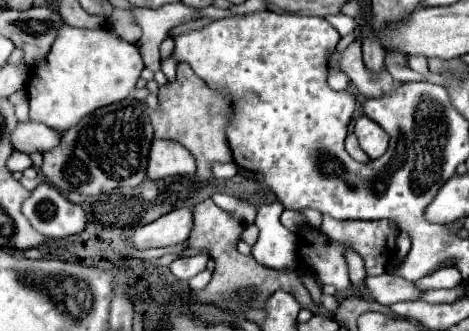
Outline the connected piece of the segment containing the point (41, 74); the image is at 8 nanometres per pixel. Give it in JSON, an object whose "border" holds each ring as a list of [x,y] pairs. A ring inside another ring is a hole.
{"border":[[[64,25],[46,59],[30,71],[30,119],[46,123],[56,131],[66,131],[88,113],[126,99],[142,69],[144,61],[138,47],[120,39],[112,29],[76,29]]]}

